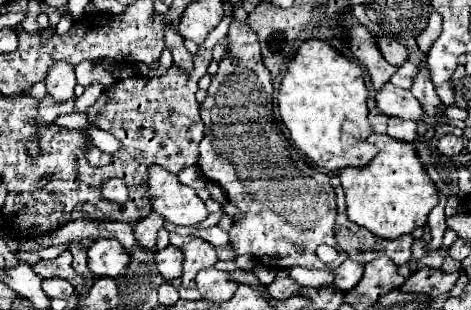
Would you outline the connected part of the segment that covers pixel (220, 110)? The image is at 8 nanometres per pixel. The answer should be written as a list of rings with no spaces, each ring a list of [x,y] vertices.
[[[232,19],[228,31],[228,53],[222,61],[218,61],[218,71],[208,87],[208,97],[200,107],[206,137],[200,143],[198,167],[208,181],[218,183],[224,189],[228,203],[240,211],[240,217],[234,219],[234,225],[230,229],[230,245],[234,251],[238,255],[252,255],[260,259],[262,265],[272,269],[292,269],[296,265],[306,269],[336,269],[346,259],[344,253],[338,255],[338,259],[332,263],[324,263],[316,255],[316,247],[320,243],[326,243],[330,247],[336,245],[334,187],[330,185],[328,175],[310,167],[294,149],[294,145],[290,145],[280,127],[276,127],[272,111],[272,75],[262,61],[258,35],[250,29],[250,25],[246,25],[246,21]]]

